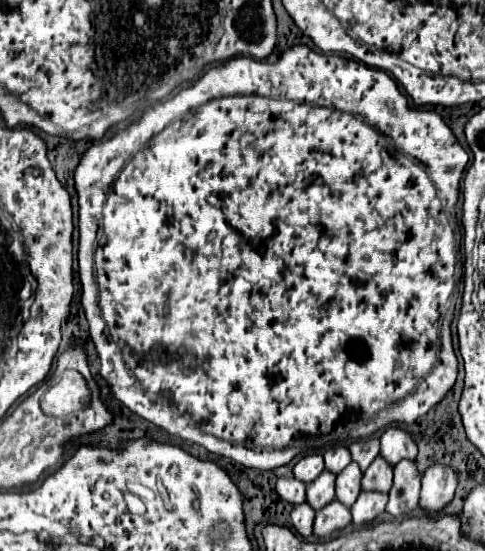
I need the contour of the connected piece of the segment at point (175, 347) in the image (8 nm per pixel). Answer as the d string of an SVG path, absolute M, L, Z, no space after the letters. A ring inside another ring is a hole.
M294 46L282 52L274 64L242 56L208 68L190 88L180 90L164 104L158 102L148 108L142 120L128 130L118 132L112 140L92 144L76 168L81 305L86 310L90 336L102 362L102 378L124 406L170 436L200 444L212 454L258 470L284 466L302 452L326 452L348 440L366 438L389 424L416 422L450 392L458 376L450 329L455 304L447 316L446 304L454 290L456 200L466 164L466 150L436 112L410 110L394 80L382 70L366 68L362 62L336 54L318 54L308 46ZM314 100L326 100L326 108L314 104Z

